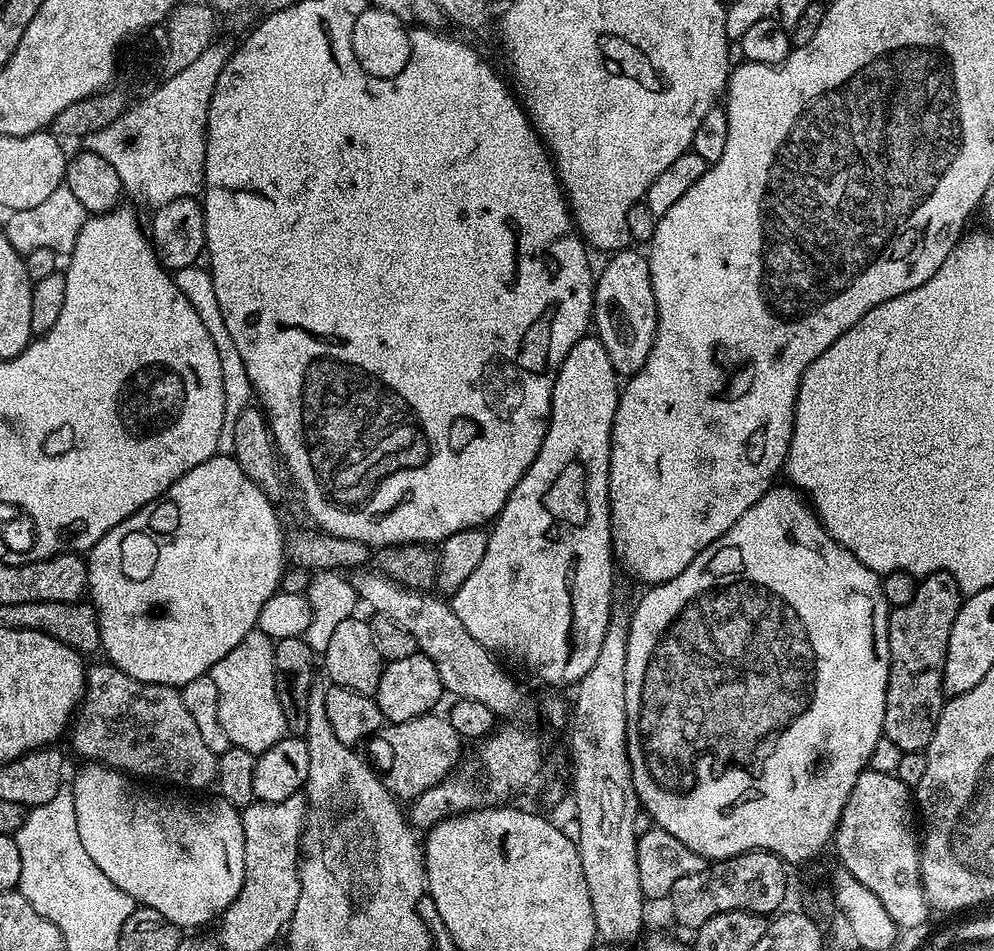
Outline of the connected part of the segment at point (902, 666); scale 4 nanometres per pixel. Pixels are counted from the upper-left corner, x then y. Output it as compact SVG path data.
M935 572L923 577L916 585L914 598L906 606L892 608L888 614L888 685L884 707L883 739L894 742L900 752L923 752L934 738L938 718L946 703L944 691L944 667L946 650L950 642L950 630L962 603L958 582L948 572Z

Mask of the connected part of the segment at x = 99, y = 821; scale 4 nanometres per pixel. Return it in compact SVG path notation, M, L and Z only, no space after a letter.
M88 762L83 767L84 769L73 780L71 777L70 787L74 798L74 818L78 818L78 838L82 838L82 847L86 849L86 854L90 854L94 866L98 866L98 870L102 870L102 874L106 874L106 878L110 878L110 882L114 882L114 886L118 886L123 892L130 894L137 905L158 910L158 914L162 914L162 918L166 918L181 930L199 929L196 928L199 924L204 924L207 920L212 919L215 921L223 914L230 906L230 902L234 902L234 898L238 898L238 890L242 890L242 882L244 881L244 839L242 838L242 822L238 809L229 800L223 798L204 800L201 804L191 804L188 800L175 800L172 796L159 796L158 793L143 788L143 786L148 786L137 782L133 777L118 772L114 768L108 768L104 764Z

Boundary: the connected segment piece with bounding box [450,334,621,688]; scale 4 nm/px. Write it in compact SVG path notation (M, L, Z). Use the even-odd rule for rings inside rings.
M585 334L578 342L574 342L570 354L566 354L562 366L556 372L554 394L552 395L552 416L548 419L546 438L538 450L538 458L534 458L534 462L528 467L526 474L522 474L518 486L514 486L510 498L506 502L506 506L491 525L486 554L482 557L482 562L478 562L474 574L470 574L470 578L466 578L466 582L462 582L460 589L451 593L450 596L452 613L456 615L458 622L462 622L462 626L466 626L470 638L474 638L483 648L493 654L499 654L501 657L509 656L510 659L517 660L534 679L541 680L544 684L553 684L556 688L562 687L563 684L575 686L580 683L583 676L590 674L590 666L594 666L594 662L598 662L598 650L602 650L602 638L606 638L606 626L610 622L614 607L614 601L612 601L614 549L612 547L612 511L608 501L608 487L610 486L612 423L620 401L621 385L618 383L614 366L610 362L610 354L606 354L606 346L602 346L600 340L596 344L588 344L591 338L591 335Z

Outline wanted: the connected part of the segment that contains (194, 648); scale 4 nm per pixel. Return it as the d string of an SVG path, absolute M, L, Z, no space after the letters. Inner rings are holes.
M230 454L211 456L206 462L194 466L178 482L174 482L154 502L142 506L132 516L127 516L118 526L114 526L87 553L88 566L87 595L96 610L100 627L100 647L107 663L113 664L122 674L130 674L130 678L138 678L138 682L151 684L170 684L183 686L199 676L207 676L219 660L226 658L246 634L250 634L258 622L258 614L262 614L262 606L281 587L280 579L284 576L286 565L286 533L280 525L280 516L276 513L273 497L265 494L251 478L242 474L242 466Z

